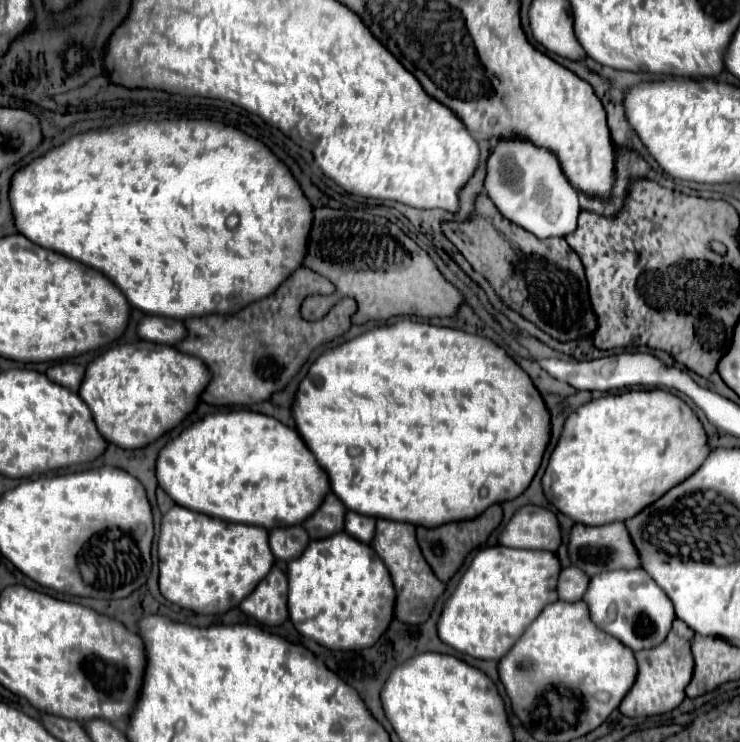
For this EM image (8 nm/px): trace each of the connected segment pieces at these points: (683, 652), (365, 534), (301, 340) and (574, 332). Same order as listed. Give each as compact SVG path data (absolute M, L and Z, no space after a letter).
M674 620L674 626L668 638L658 648L636 652L638 678L632 690L626 694L626 698L620 704L620 712L624 716L636 718L636 716L666 714L682 704L682 700L686 698L684 688L686 684L690 684L690 676L694 672L694 658L690 652L692 638L694 638L694 632L686 624L682 624L682 620Z
M348 512L348 516L346 516L346 532L366 544L370 544L370 540L374 540L374 526L376 526L376 520L370 516L362 516L356 512Z
M298 268L272 296L246 306L236 316L212 314L186 320L184 324L188 328L188 336L176 344L176 348L198 356L210 368L212 382L202 394L202 400L212 406L248 406L264 402L272 394L284 390L318 346L340 338L352 326L352 316L358 310L352 298L340 300L318 322L306 322L300 318L300 306L306 296L328 296L332 292L334 284L330 284L324 276L310 272L310 268Z
M478 194L474 214L464 222L442 222L444 236L464 254L500 294L500 298L526 320L556 340L590 338L596 316L590 308L584 266L562 238L540 240L518 224L506 220L486 194Z

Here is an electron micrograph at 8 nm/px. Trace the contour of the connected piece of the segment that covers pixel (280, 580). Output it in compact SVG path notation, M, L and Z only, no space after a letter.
M274 566L272 572L258 584L258 588L242 600L240 608L264 626L280 626L288 618L286 588L286 574Z

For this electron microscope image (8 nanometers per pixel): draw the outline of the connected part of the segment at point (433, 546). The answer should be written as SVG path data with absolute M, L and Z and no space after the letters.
M494 504L474 520L450 522L446 526L438 526L438 528L418 528L416 530L418 544L420 544L420 550L422 550L424 558L426 558L426 562L434 570L434 574L442 582L448 582L458 572L458 568L464 564L466 554L470 554L474 548L482 546L490 538L490 534L494 532L494 528L500 526L500 522L502 522L502 508L498 504Z

